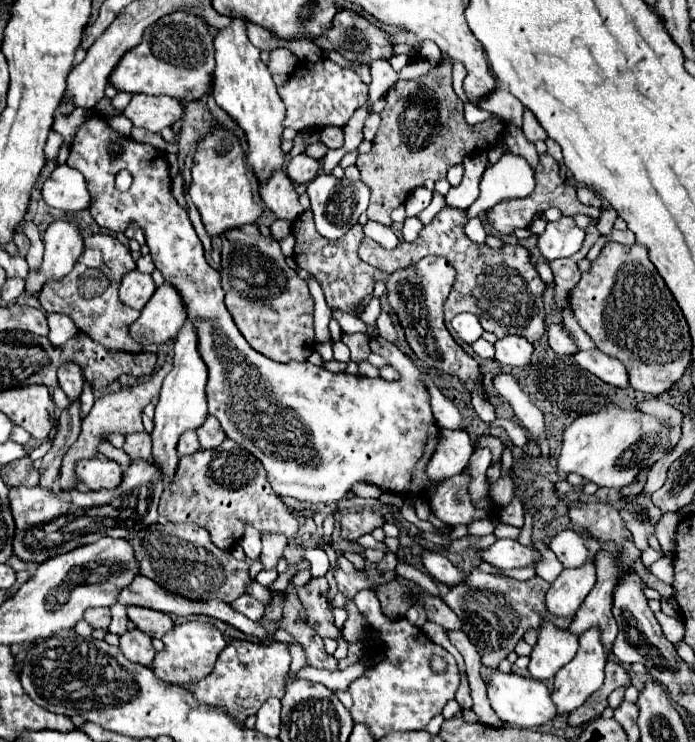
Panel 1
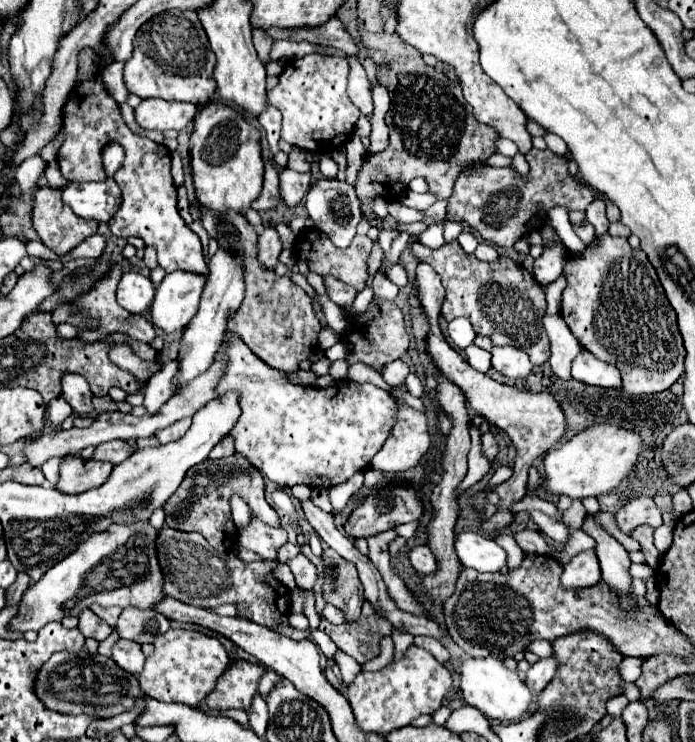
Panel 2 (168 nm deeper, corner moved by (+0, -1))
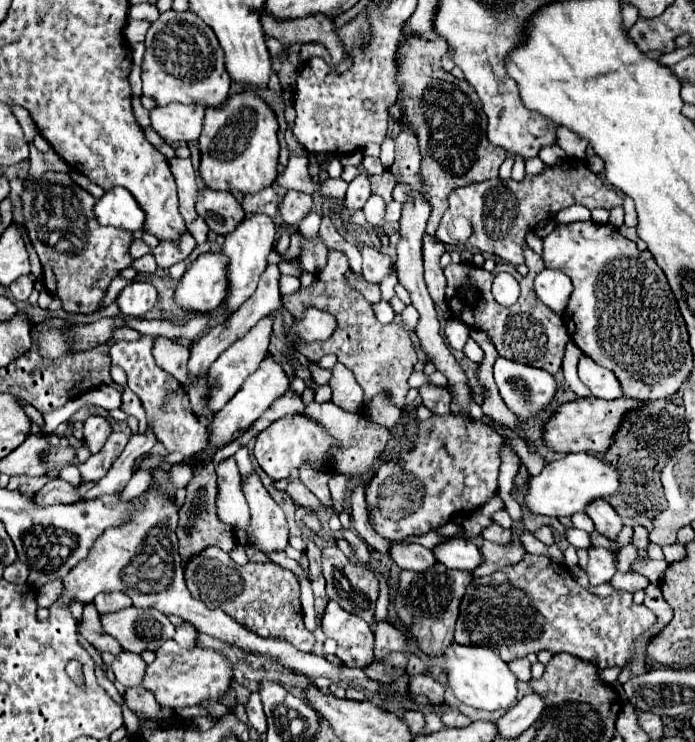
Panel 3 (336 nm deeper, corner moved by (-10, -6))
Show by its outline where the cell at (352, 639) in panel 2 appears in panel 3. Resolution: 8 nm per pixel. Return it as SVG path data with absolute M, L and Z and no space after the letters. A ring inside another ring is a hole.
M390 652L384 660L372 660L368 666L364 666L364 674L378 682L392 682L404 674L404 668L406 656L402 652Z

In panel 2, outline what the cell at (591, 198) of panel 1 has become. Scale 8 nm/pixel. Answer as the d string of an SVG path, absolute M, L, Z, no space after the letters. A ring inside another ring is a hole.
M602 197L594 199L586 207L586 219L596 227L596 237L602 237L608 233L608 219L606 219L606 201Z

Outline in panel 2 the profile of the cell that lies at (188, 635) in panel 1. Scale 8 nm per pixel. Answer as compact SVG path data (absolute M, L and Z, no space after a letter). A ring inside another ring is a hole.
M168 629L156 637L154 653L146 659L146 665L138 675L138 683L142 691L156 701L180 701L184 705L196 705L214 691L214 685L226 671L228 661L228 653L216 637L208 637L198 631Z

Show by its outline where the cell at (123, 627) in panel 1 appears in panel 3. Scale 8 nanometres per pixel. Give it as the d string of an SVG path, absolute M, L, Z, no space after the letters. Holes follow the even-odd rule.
M120 592L98 594L94 606L96 606L96 610L98 610L100 614L112 614L112 612L130 608L130 606L132 606L132 600L130 600L126 594L120 594Z

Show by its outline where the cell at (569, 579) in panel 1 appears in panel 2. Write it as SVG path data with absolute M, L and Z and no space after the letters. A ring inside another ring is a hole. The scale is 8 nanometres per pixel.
M594 549L578 553L562 573L564 587L590 587L600 581L600 565Z

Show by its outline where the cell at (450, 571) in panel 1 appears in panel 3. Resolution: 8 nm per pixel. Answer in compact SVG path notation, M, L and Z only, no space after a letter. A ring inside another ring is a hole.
M392 544L390 548L390 556L392 560L404 568L404 570L414 570L414 572L420 572L420 570L430 570L434 564L436 564L436 558L432 554L432 550L420 546L420 544Z

